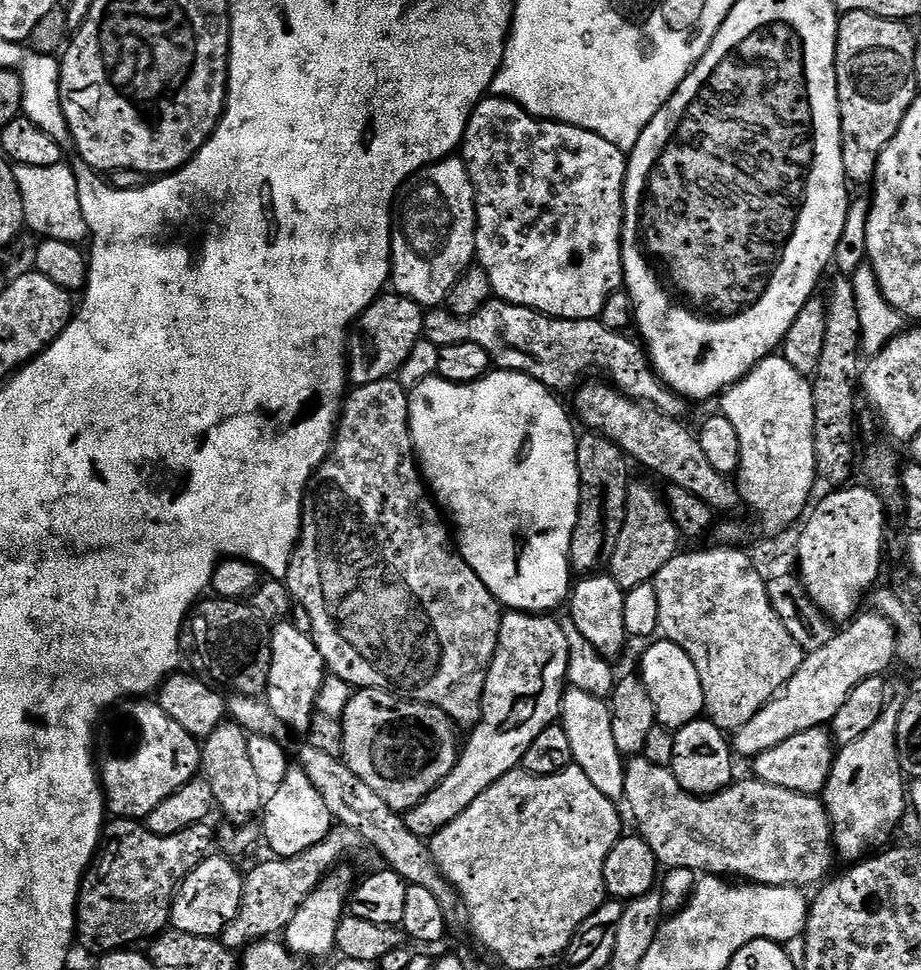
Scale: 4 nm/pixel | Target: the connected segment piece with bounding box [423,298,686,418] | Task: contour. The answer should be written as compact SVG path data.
M499 298L482 306L478 314L469 316L455 316L444 306L425 311L424 314L423 339L435 348L474 342L474 346L482 346L482 350L486 350L497 369L533 376L557 393L567 388L575 389L589 375L588 371L603 374L630 399L639 400L641 404L654 407L667 416L683 417L686 407L684 397L676 395L656 375L647 351L635 339L632 341L628 338L623 332L610 330L599 319L556 320L553 316L544 316Z

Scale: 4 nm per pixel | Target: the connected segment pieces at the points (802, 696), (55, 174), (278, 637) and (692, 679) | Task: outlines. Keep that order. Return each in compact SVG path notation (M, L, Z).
M873 611L866 612L841 627L822 650L807 653L802 666L784 689L734 733L730 743L737 757L766 754L766 750L774 750L774 746L786 742L786 738L794 738L794 734L802 734L802 730L831 725L854 686L866 682L866 678L884 674L892 659L898 656L896 632L887 619Z
M67 163L54 166L19 166L16 168L18 190L22 190L24 223L27 231L37 232L37 237L58 242L80 244L89 239L82 202L78 202L78 182Z
M280 622L272 630L272 661L266 699L276 717L289 729L309 727L308 715L316 712L318 690L326 675L324 659L307 631L299 632L292 622Z
M657 640L657 644L645 650L638 675L644 682L644 689L650 694L650 702L654 702L657 725L675 730L686 726L704 712L702 678L698 678L698 670L694 670L694 662L690 662L686 650L669 640Z

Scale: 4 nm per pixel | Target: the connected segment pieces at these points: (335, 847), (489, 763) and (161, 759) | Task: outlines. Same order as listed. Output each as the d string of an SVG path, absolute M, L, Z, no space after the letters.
M343 826L333 827L322 842L302 850L294 858L267 858L252 873L244 876L242 902L234 922L224 927L218 939L229 950L243 950L256 940L276 938L288 927L294 910L306 902L310 893L323 882L324 877L337 866L343 865L347 856L362 848L359 834Z
M505 611L500 617L500 637L492 664L488 668L486 686L480 703L480 720L471 729L472 737L463 745L460 757L456 759L454 770L442 778L442 782L418 806L403 813L408 829L422 838L430 838L438 830L445 828L478 794L490 790L494 782L501 780L506 774L517 771L523 765L526 750L530 750L530 742L542 734L551 724L557 723L560 714L560 699L566 691L568 679L568 647L563 623L552 614L534 612Z
M128 698L119 705L124 720L116 720L98 736L98 771L100 787L104 790L104 803L113 817L121 820L143 821L170 794L174 794L186 782L197 779L201 771L200 754L202 744L197 737L190 735L162 706L152 698Z

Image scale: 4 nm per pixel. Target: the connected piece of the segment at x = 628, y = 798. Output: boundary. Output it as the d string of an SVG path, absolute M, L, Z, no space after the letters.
M637 754L631 757L624 765L624 800L626 801L626 805L628 804L629 810L632 811L633 818L636 819L635 831L643 836L645 842L650 846L650 850L654 850L657 865L663 866L665 869L685 867L686 870L697 874L715 874L721 878L739 878L741 881L754 884L786 886L787 888L798 888L801 890L808 890L811 884L817 883L816 885L819 885L833 871L831 868L832 860L834 861L832 823L828 817L828 812L824 808L823 799L820 796L807 796L806 794L798 794L794 790L770 786L766 782L755 778L747 779L737 779L735 782L729 784L727 788L723 788L723 790L713 796L695 796L686 790L682 790L682 786L678 786L678 778L674 778L671 768L654 766L654 762L650 762L642 754Z

